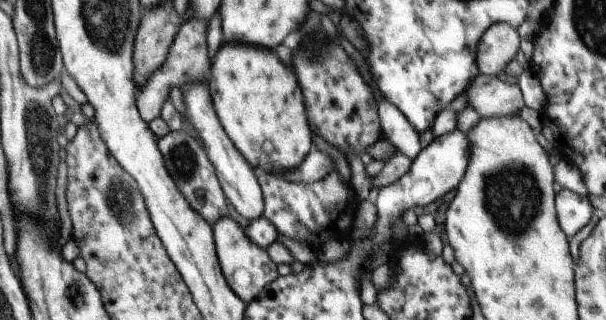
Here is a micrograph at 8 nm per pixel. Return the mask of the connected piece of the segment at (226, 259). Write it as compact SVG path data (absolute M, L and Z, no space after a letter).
M229 215L222 216L215 221L213 238L222 273L232 291L244 303L249 304L255 300L268 284L280 276L276 269L277 265L268 255L267 248L260 247L256 242L251 242L245 229Z

